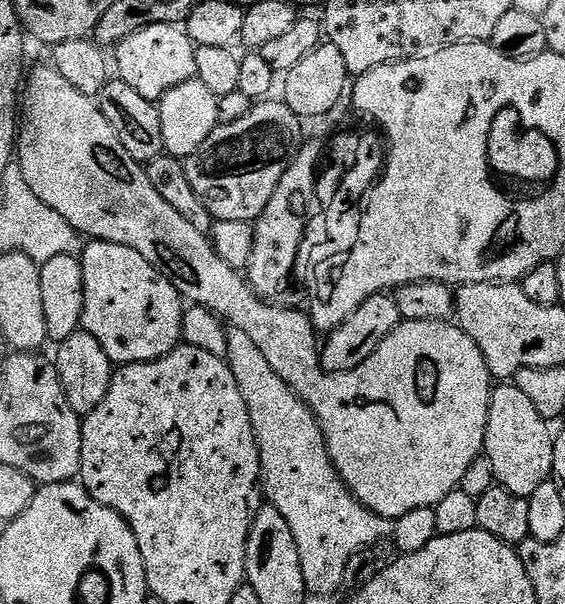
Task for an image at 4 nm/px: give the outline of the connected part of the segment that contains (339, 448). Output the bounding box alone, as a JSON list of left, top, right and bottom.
[16,64,492,519]

